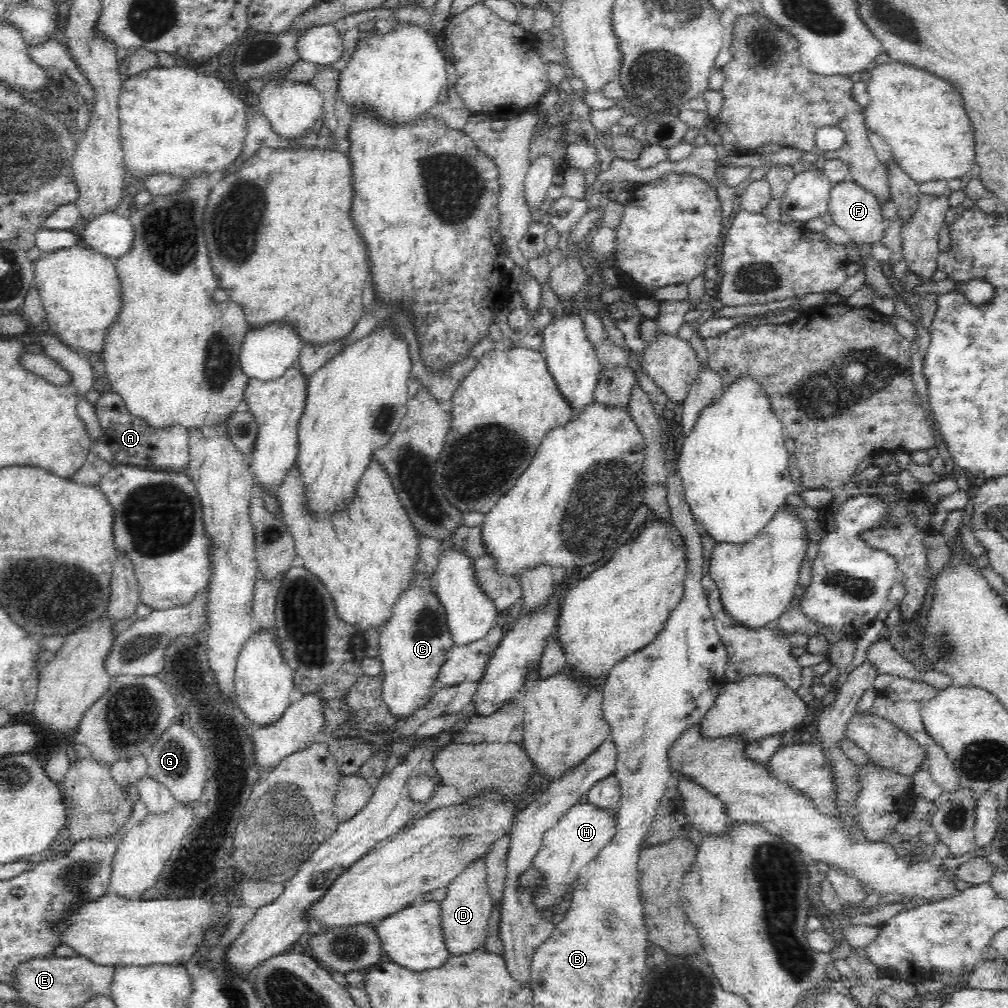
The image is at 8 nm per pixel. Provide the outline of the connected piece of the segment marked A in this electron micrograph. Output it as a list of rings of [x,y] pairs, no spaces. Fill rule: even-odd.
[[[114,389],[102,392],[95,407],[101,429],[104,431],[103,441],[108,444],[114,454],[114,464],[134,465],[151,470],[170,469],[186,472],[188,435],[187,428],[182,424],[174,423],[161,429],[148,425],[148,421],[144,418],[128,411],[124,399]]]

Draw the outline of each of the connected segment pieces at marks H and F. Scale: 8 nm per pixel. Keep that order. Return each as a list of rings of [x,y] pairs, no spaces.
[[[588,802],[576,803],[566,811],[554,828],[545,832],[540,850],[532,862],[534,869],[542,871],[544,875],[544,884],[536,890],[536,896],[531,897],[540,913],[551,918],[550,906],[561,901],[567,886],[578,879],[579,870],[594,860],[600,850],[613,841],[618,832],[617,818],[617,813],[612,809],[602,809]]]
[[[849,179],[833,186],[829,196],[828,212],[834,224],[846,231],[851,243],[863,248],[882,241],[886,234],[886,222],[884,222],[881,207],[882,204],[870,191]]]

